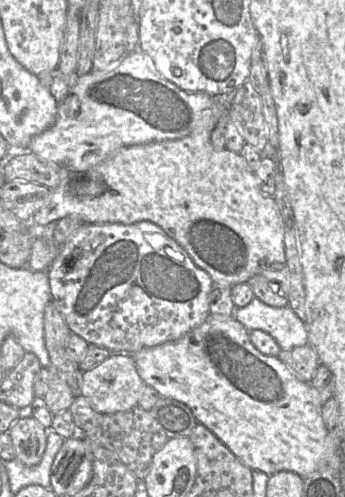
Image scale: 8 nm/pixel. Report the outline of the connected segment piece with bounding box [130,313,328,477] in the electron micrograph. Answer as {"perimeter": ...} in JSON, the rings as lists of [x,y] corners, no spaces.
{"perimeter":[[[210,313],[203,324],[192,329],[181,338],[158,346],[143,348],[130,355],[133,356],[137,372],[146,385],[154,388],[162,397],[177,400],[188,406],[198,423],[213,432],[244,465],[252,470],[262,471],[269,476],[280,471],[290,471],[301,477],[306,477],[317,471],[320,460],[325,459],[328,432],[322,418],[324,403],[321,403],[318,391],[310,383],[299,379],[277,356],[265,355],[258,351],[252,344],[249,334],[250,332],[234,316],[224,317]]]}

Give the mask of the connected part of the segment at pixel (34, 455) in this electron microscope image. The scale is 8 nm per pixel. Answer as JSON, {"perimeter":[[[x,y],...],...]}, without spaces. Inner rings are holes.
{"perimeter":[[[19,417],[8,433],[15,448],[15,459],[26,466],[34,466],[41,461],[47,444],[47,429],[34,417]]]}

